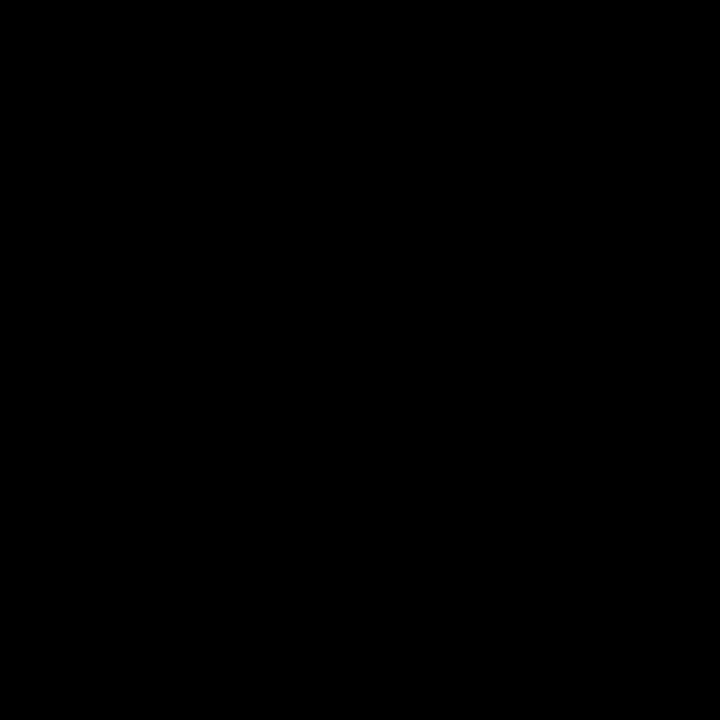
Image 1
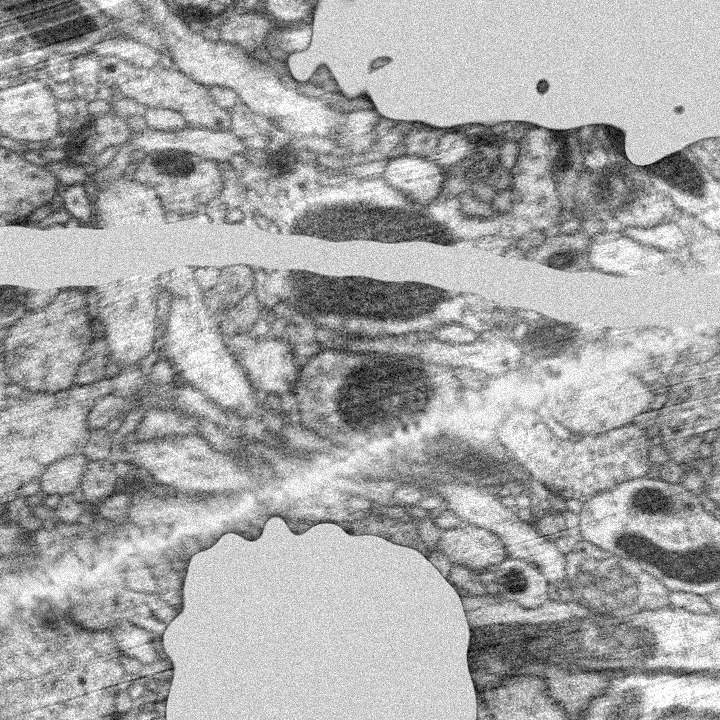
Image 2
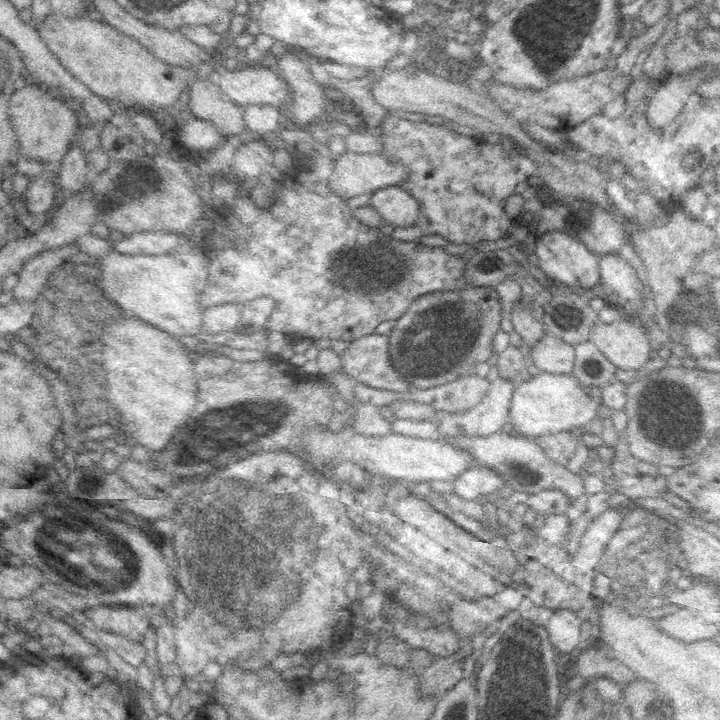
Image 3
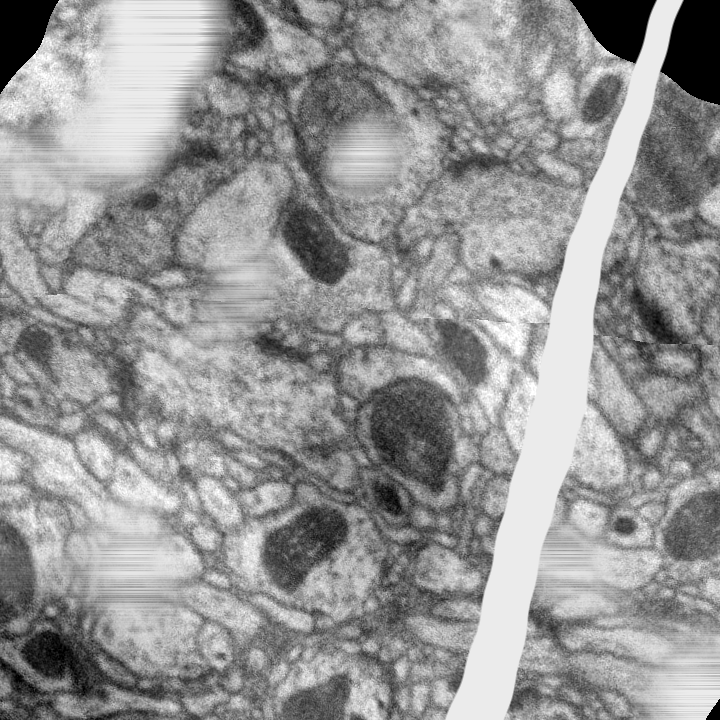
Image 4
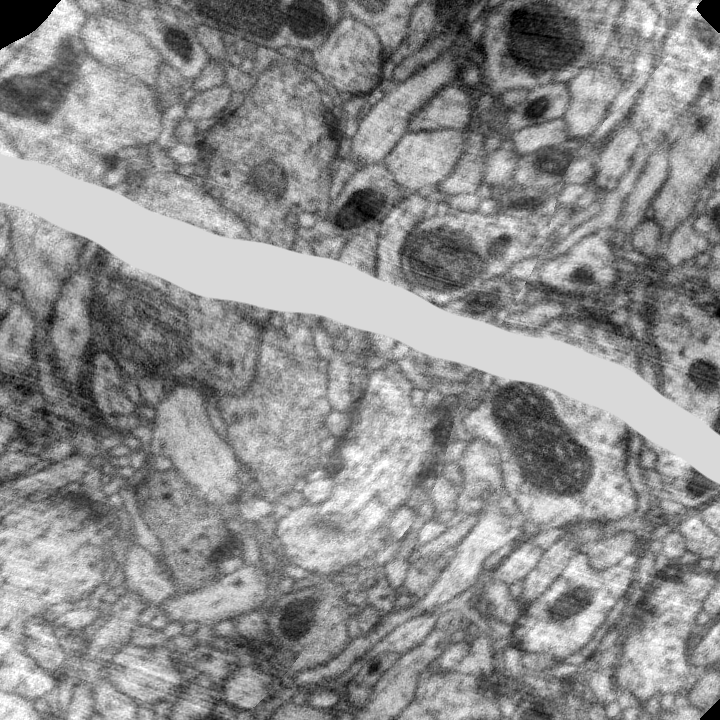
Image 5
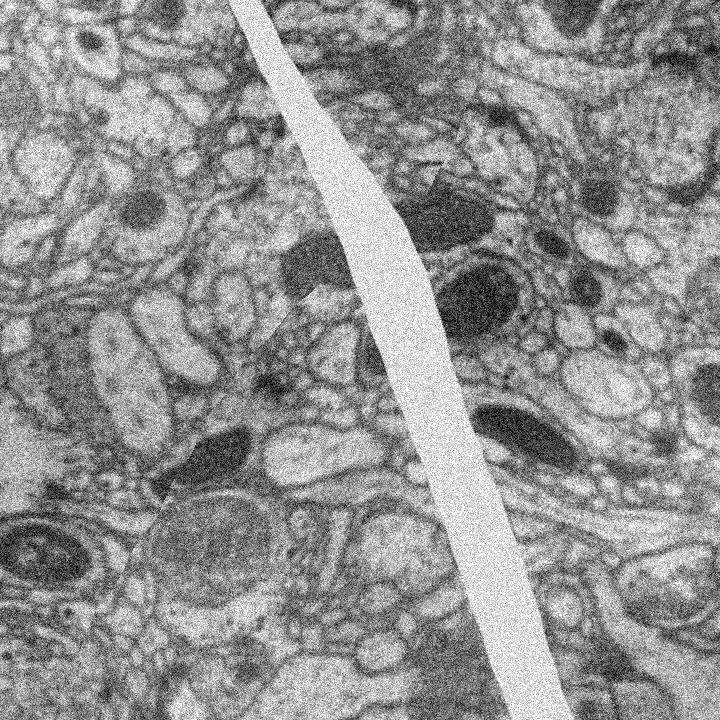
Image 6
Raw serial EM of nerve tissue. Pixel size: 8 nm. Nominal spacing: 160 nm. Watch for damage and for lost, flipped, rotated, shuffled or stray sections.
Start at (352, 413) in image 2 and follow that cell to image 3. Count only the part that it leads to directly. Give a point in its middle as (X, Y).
(437, 338)

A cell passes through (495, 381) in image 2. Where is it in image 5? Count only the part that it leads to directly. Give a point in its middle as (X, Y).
(530, 140)

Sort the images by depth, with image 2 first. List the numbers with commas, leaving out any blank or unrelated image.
2, 6, 3, 4, 5

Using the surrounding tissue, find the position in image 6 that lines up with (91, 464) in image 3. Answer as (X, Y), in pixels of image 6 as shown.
(97, 496)

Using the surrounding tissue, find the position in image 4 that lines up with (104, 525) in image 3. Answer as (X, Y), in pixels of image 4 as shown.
(222, 60)

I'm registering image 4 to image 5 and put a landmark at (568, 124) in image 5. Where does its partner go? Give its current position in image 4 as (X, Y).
(618, 550)

